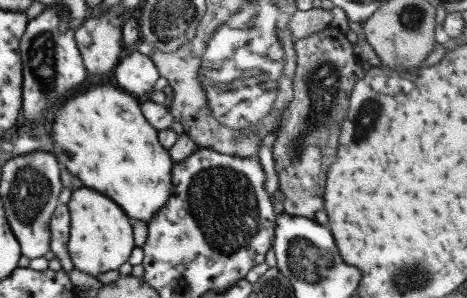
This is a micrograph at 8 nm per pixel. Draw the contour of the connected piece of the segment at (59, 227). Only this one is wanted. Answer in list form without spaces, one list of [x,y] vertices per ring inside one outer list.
[[[59,204],[51,221],[51,251],[66,272],[75,268],[68,242],[71,238],[71,211],[68,204]]]

